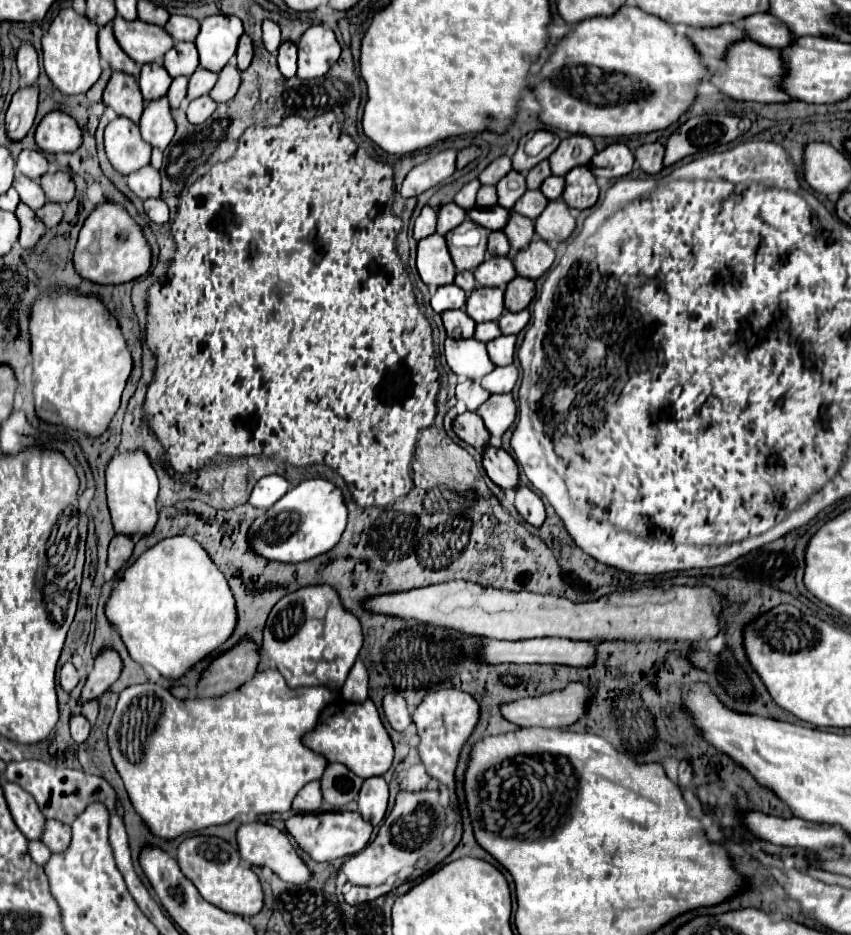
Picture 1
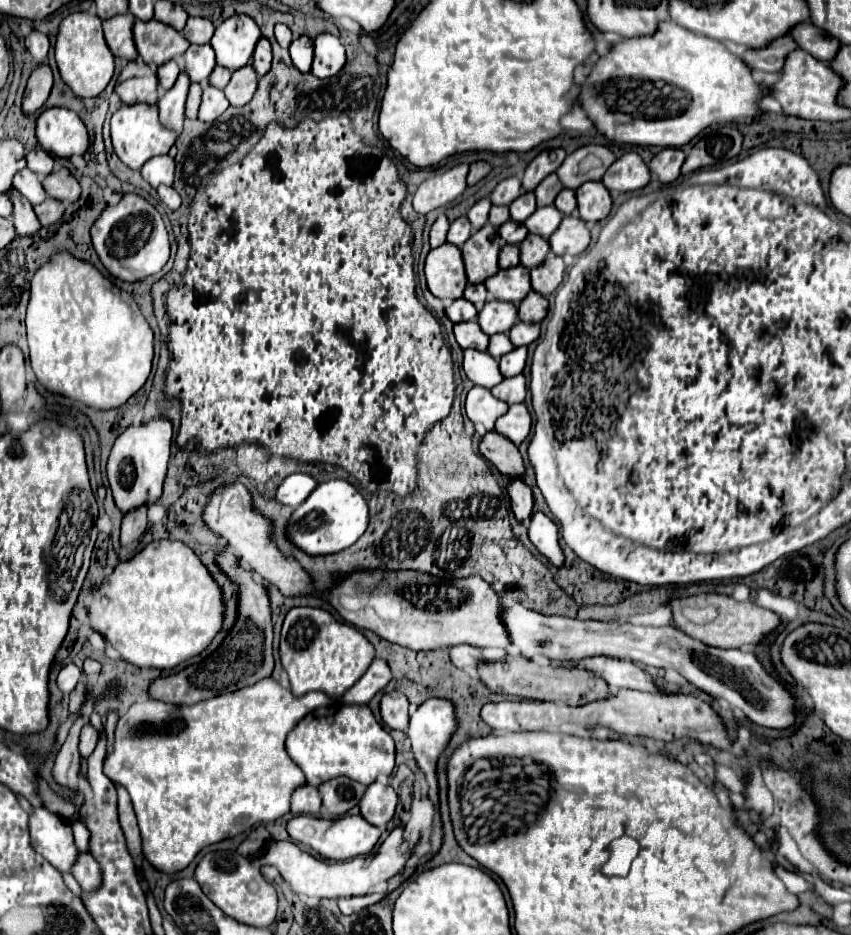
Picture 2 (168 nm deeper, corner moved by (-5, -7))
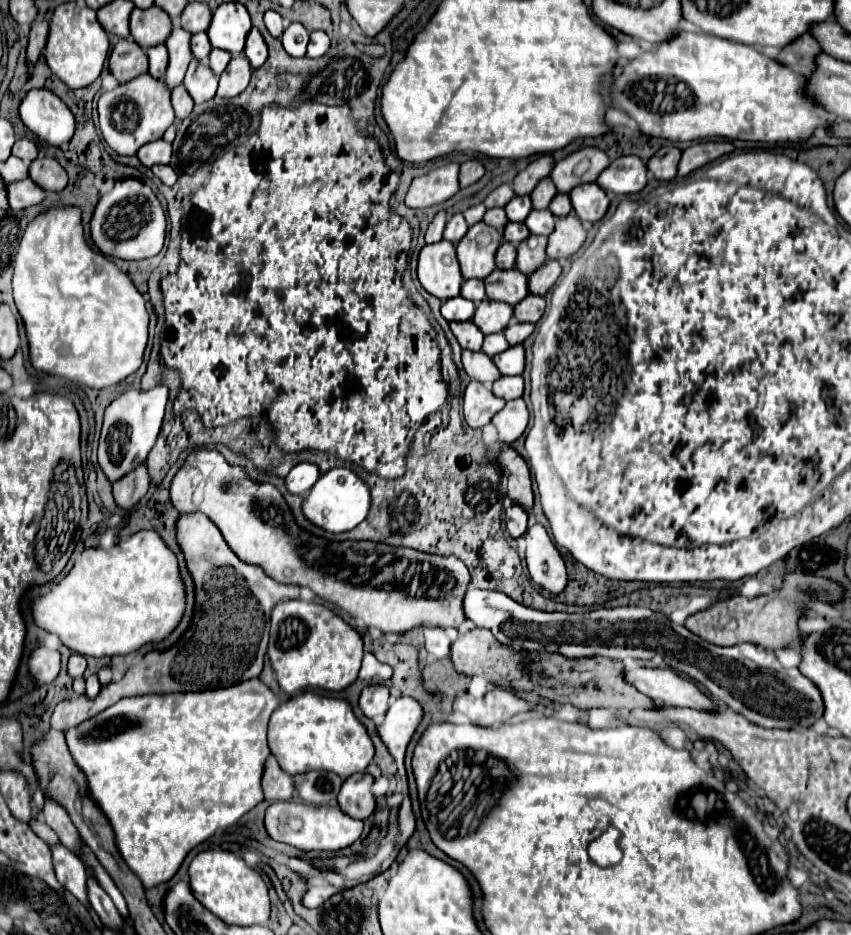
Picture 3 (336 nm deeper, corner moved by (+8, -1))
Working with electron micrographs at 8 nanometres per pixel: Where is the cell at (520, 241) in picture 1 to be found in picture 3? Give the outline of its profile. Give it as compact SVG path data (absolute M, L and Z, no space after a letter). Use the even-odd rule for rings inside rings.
M530 234L528 240L520 242L516 246L516 268L522 274L532 274L536 268L540 268L546 262L546 236Z

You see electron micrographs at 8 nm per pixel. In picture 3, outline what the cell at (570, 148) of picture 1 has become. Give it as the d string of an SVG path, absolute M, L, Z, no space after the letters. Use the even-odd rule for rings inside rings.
M584 146L580 150L574 150L572 154L564 156L562 160L556 162L552 168L550 178L554 180L558 192L568 194L574 186L594 182L598 174L608 166L610 160L608 156L596 148L596 146Z

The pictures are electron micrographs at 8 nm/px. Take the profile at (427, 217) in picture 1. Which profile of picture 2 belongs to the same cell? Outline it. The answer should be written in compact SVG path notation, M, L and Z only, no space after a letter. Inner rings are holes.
M441 214L441 216L437 218L437 222L433 224L433 228L431 228L431 234L429 234L431 248L437 248L437 246L445 244L445 236L447 236L449 224L451 224L451 222L447 220L447 216L445 216L445 214Z

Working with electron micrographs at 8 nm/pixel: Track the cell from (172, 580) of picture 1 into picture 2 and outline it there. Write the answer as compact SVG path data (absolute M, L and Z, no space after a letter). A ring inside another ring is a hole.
M153 540L133 558L119 562L105 582L91 588L91 598L93 600L87 606L91 630L105 636L125 662L139 668L145 666L169 670L199 654L221 630L225 612L221 590L217 588L215 580L209 578L207 568L201 564L201 560L197 560L189 546L173 540Z

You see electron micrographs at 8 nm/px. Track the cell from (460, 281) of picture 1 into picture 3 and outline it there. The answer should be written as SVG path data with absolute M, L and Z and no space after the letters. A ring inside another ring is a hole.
M464 280L460 296L472 300L474 304L478 304L480 300L486 298L486 294L484 294L484 282L482 280Z

